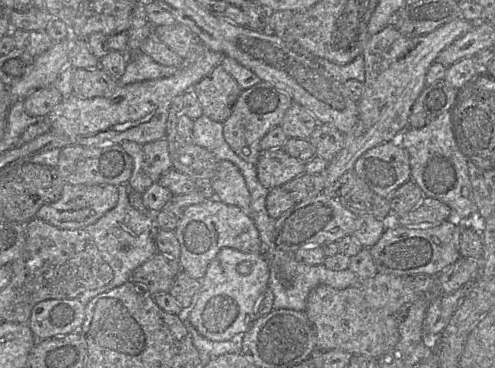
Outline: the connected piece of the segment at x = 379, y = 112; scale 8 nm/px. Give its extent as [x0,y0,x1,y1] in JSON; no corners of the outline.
[324,17,474,193]

